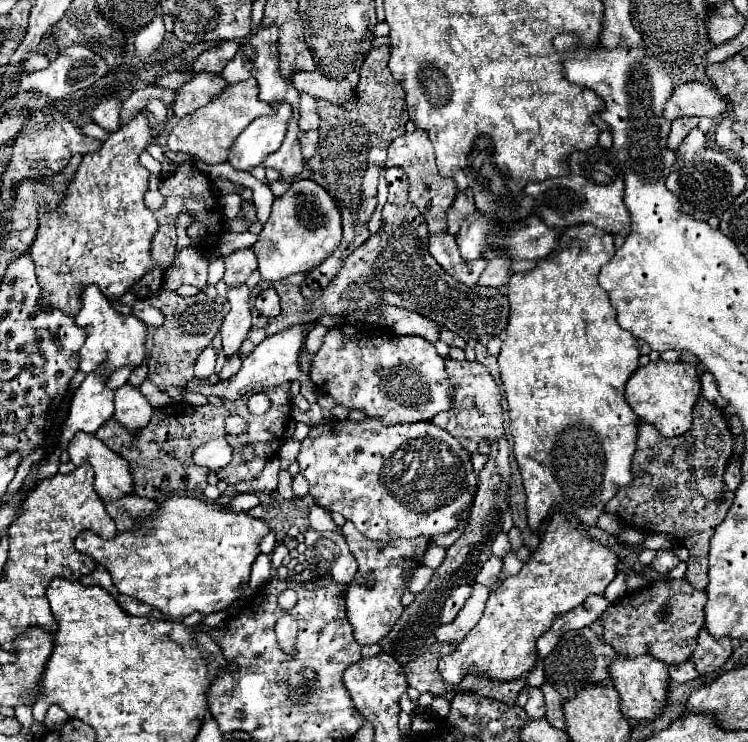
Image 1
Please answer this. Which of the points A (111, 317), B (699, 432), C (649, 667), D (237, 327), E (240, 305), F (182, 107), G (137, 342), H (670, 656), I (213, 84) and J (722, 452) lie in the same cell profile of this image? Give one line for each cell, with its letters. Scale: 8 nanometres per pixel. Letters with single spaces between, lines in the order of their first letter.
A G
B J
C
D E
F I
H

